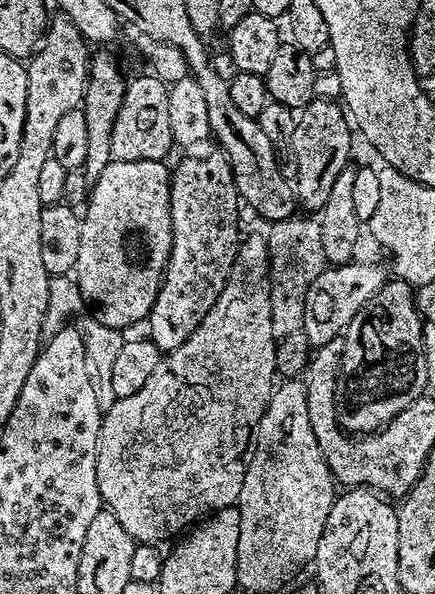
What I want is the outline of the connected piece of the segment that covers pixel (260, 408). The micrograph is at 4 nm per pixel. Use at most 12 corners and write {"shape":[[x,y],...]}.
{"shape":[[271,256],[104,417],[101,496],[136,543],[238,503],[277,386]]}

